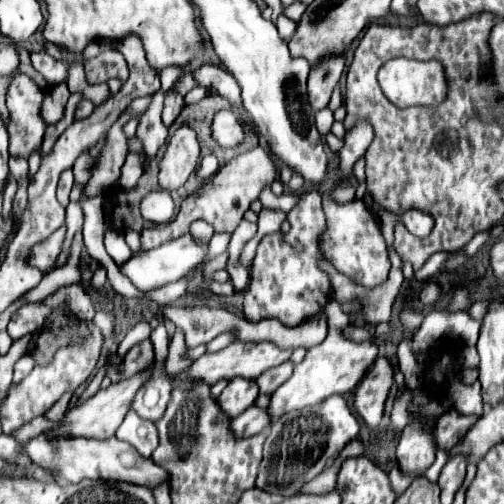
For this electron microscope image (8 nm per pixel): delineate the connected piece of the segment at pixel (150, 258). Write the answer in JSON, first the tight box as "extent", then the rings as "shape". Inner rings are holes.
{"extent":[120,235,208,291],"shape":[[[184,235],[180,239],[174,239],[174,241],[168,241],[156,249],[150,249],[150,251],[144,251],[144,253],[134,253],[124,265],[120,265],[120,273],[124,277],[128,277],[136,289],[140,291],[152,291],[156,287],[162,287],[162,285],[168,285],[168,283],[174,283],[178,281],[180,277],[184,277],[192,267],[196,267],[198,263],[204,261],[208,253],[208,247],[200,247],[194,243],[192,235]]]}

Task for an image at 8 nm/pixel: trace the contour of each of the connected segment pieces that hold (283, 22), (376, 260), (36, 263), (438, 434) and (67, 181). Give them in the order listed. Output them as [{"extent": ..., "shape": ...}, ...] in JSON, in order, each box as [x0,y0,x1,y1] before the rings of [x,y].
[{"extent":[276,15,296,39],"shape":[[[280,15],[280,17],[278,17],[278,21],[276,21],[276,27],[278,27],[278,33],[280,33],[280,37],[282,37],[282,39],[288,39],[288,37],[294,33],[294,27],[296,27],[296,23],[294,23],[294,21],[290,21],[288,17]]]},{"extent":[322,193,390,289],"shape":[[[328,193],[322,197],[324,213],[326,213],[326,231],[322,237],[322,247],[330,263],[336,267],[336,271],[348,275],[352,281],[372,289],[388,279],[390,271],[390,259],[386,251],[384,237],[380,233],[380,227],[366,207],[364,201],[352,201],[346,205],[336,205],[328,199]]]},{"extent":[30,225,66,271],"shape":[[[63,225],[50,235],[46,241],[40,241],[38,245],[34,245],[32,251],[30,251],[30,267],[46,271],[56,261],[56,257],[60,255],[65,234],[66,226]]]},{"extent":[432,409,478,451],"shape":[[[454,409],[442,413],[436,419],[434,429],[432,429],[432,437],[434,437],[436,449],[448,451],[450,447],[454,447],[456,441],[466,435],[466,431],[470,429],[470,425],[474,425],[476,419],[478,417],[474,417],[474,415],[460,415]]]},{"extent":[56,169,74,207],"shape":[[[66,169],[66,171],[60,175],[58,189],[56,189],[56,193],[58,193],[58,201],[60,201],[64,207],[68,205],[68,195],[70,195],[70,191],[72,191],[72,183],[74,183],[72,171],[70,171],[70,169]]]}]

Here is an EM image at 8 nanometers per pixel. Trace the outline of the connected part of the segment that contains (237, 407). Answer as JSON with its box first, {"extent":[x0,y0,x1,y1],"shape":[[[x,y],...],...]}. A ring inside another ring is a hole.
{"extent":[216,377,258,419],"shape":[[[234,377],[216,401],[218,401],[218,407],[222,409],[222,413],[226,413],[226,417],[234,419],[240,413],[244,413],[250,405],[254,405],[256,397],[258,397],[258,385],[254,379]]]}

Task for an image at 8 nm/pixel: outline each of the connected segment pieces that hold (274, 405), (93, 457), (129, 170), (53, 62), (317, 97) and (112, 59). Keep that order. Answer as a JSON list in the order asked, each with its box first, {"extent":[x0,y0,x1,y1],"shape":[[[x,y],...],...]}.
[{"extent":[268,299,378,421],"shape":[[[330,299],[324,313],[328,317],[328,337],[320,345],[316,345],[314,349],[308,349],[302,363],[298,363],[294,367],[292,377],[288,381],[284,381],[272,393],[270,405],[268,405],[272,421],[282,417],[284,413],[304,409],[304,407],[310,407],[310,405],[318,405],[320,401],[328,399],[330,395],[350,393],[360,383],[366,369],[374,363],[374,359],[378,355],[378,347],[372,341],[354,343],[354,341],[350,341],[342,335],[342,327],[348,325],[348,315],[342,311],[338,301]]]},{"extent":[24,435,168,491],"shape":[[[38,435],[30,443],[26,443],[24,449],[36,465],[52,469],[56,473],[56,477],[68,479],[72,483],[80,483],[84,479],[134,481],[136,485],[142,485],[150,491],[154,491],[162,483],[168,483],[166,469],[156,465],[150,457],[138,455],[138,451],[130,443],[118,441],[116,437],[104,439],[104,441],[84,439],[84,437],[70,437],[70,439],[62,439],[56,445],[52,445],[44,435]]]},{"extent":[120,153,142,189],"shape":[[[130,153],[126,157],[126,163],[122,165],[122,175],[120,175],[120,185],[124,189],[132,189],[136,187],[140,175],[142,175],[142,155],[136,155],[136,153]]]},{"extent":[32,53,68,87],"shape":[[[34,53],[32,55],[32,65],[34,69],[46,79],[46,83],[50,87],[66,81],[66,75],[68,75],[68,65],[66,63],[60,63],[58,59],[46,55],[46,53]]]},{"extent":[308,57,344,111],"shape":[[[334,57],[332,61],[324,61],[322,65],[312,67],[308,75],[308,101],[312,111],[320,111],[328,105],[334,85],[340,81],[344,73],[344,57]]]},{"extent":[86,49,128,83],"shape":[[[110,49],[110,51],[102,51],[98,57],[86,61],[86,79],[88,83],[104,83],[112,77],[126,81],[128,79],[128,65],[126,59],[122,57],[120,51]]]}]

